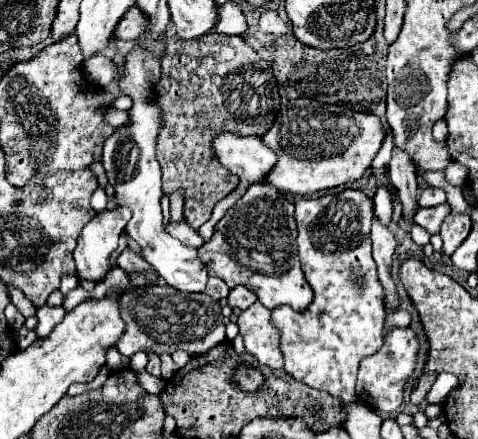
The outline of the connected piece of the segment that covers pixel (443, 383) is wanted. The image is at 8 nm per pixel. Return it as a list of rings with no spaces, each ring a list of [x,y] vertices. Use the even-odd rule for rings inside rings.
[[[442,372],[438,378],[436,378],[436,382],[434,382],[434,386],[432,386],[432,390],[428,392],[428,402],[434,402],[434,404],[444,404],[446,402],[446,398],[448,398],[448,394],[454,390],[458,386],[458,376],[454,376],[454,374],[450,374],[450,372]]]

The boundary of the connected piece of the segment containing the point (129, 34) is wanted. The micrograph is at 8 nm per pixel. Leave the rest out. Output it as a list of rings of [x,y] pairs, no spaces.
[[[134,6],[134,8],[128,10],[128,14],[126,14],[126,18],[122,20],[122,24],[118,24],[118,34],[116,34],[116,38],[118,38],[118,40],[136,40],[140,34],[144,34],[146,24],[148,24],[146,16],[142,14],[140,8],[136,10],[136,6]]]

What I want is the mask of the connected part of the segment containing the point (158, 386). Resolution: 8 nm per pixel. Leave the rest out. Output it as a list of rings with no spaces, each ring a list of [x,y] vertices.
[[[145,369],[140,371],[134,371],[136,376],[138,376],[138,382],[144,386],[144,390],[148,390],[150,394],[160,394],[162,392],[162,378],[156,378],[149,374]]]

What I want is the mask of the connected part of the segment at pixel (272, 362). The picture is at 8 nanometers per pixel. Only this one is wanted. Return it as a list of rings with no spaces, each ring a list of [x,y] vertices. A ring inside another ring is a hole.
[[[256,302],[250,310],[238,316],[240,334],[244,336],[246,350],[256,356],[256,360],[270,368],[282,368],[284,358],[280,350],[280,332],[270,322],[270,310]]]

